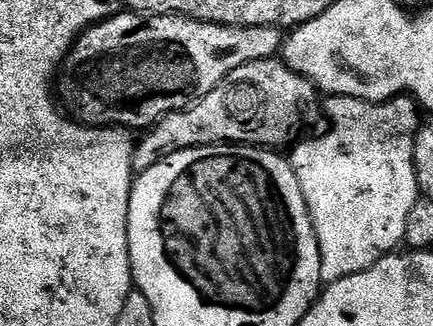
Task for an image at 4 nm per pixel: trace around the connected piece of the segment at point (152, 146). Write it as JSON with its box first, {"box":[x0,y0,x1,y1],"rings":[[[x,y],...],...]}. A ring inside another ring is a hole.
{"box":[132,59,314,171],"rings":[[[280,59],[267,61],[251,61],[238,71],[230,71],[214,91],[199,98],[180,113],[169,113],[163,117],[157,125],[152,126],[139,138],[136,145],[136,154],[132,157],[133,170],[143,171],[154,167],[154,163],[162,163],[170,155],[187,149],[197,149],[203,145],[255,145],[257,147],[280,147],[284,145],[300,129],[300,104],[308,101],[314,94],[314,86],[311,81],[299,77],[292,68],[284,64]]]}

